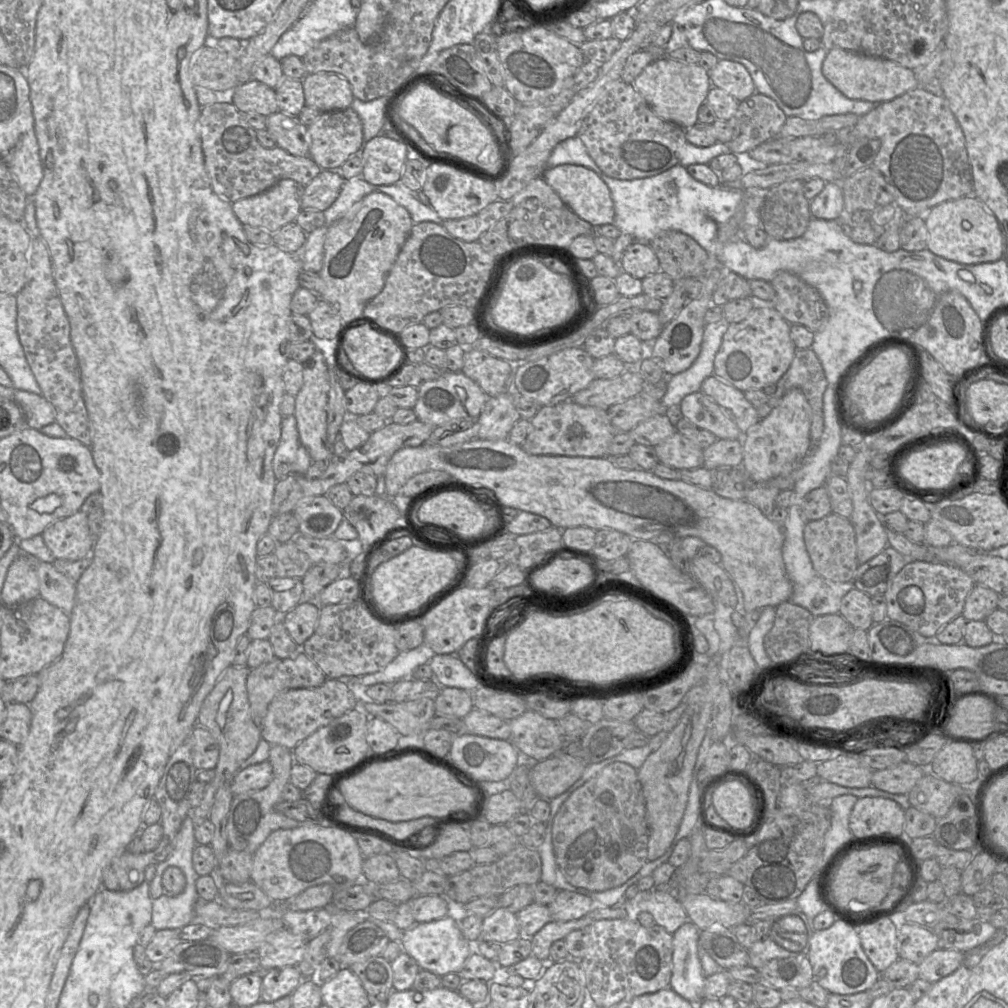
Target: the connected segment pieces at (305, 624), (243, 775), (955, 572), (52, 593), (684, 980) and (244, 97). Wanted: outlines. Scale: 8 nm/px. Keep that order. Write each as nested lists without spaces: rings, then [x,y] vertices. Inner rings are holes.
[[[300,602],[283,615],[283,623],[298,647],[301,648],[314,633],[319,621],[319,611],[318,607],[309,602]]]
[[[268,760],[240,768],[232,779],[231,792],[235,796],[261,790],[270,784],[272,777],[273,768]]]
[[[908,560],[891,580],[884,597],[887,618],[901,622],[928,639],[962,614],[965,600],[975,583],[956,565],[933,560]]]
[[[41,562],[37,569],[39,596],[70,614],[76,594],[76,583],[59,572],[52,563]]]
[[[685,922],[672,935],[672,973],[669,987],[690,1003],[703,999],[705,976],[698,954],[699,928]]]
[[[255,79],[238,85],[227,97],[241,113],[256,112],[267,117],[279,111],[275,89]]]

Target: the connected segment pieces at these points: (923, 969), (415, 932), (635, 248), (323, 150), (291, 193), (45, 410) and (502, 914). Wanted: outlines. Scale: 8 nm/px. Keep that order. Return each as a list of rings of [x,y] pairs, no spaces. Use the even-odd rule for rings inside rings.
[[[937,948],[919,966],[919,978],[935,983],[954,973],[964,962],[966,954],[954,949]]]
[[[449,916],[430,922],[415,923],[403,932],[400,945],[403,952],[411,956],[420,969],[440,977],[449,973],[459,973],[474,951],[473,944],[463,936],[460,923]]]
[[[635,241],[627,248],[619,265],[620,272],[626,272],[640,280],[660,272],[656,254],[649,243],[642,241]]]
[[[352,107],[321,112],[319,117],[307,126],[307,130],[309,156],[322,170],[339,171],[341,166],[351,156],[359,154],[364,146],[362,122]]]
[[[292,179],[280,180],[268,190],[231,205],[242,225],[262,228],[270,233],[294,222],[301,211],[297,183]]]
[[[16,390],[13,400],[21,407],[28,427],[40,430],[55,422],[55,409],[42,394]]]
[[[499,907],[483,918],[480,940],[505,944],[521,937],[517,913]]]

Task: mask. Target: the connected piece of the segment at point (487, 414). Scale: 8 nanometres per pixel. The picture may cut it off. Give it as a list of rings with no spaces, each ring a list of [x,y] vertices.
[[[514,391],[488,397],[478,417],[478,438],[507,439],[520,414],[514,406]]]

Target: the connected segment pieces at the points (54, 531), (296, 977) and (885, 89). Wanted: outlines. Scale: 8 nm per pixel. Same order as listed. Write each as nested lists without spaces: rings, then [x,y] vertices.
[[[81,510],[49,525],[41,534],[56,559],[77,561],[91,555],[95,536]]]
[[[285,966],[262,972],[261,1001],[274,1002],[291,995],[303,977],[296,966]]]
[[[841,48],[828,51],[823,61],[822,73],[847,98],[877,104],[891,101],[918,87],[915,73],[911,69],[892,60],[857,54]]]

